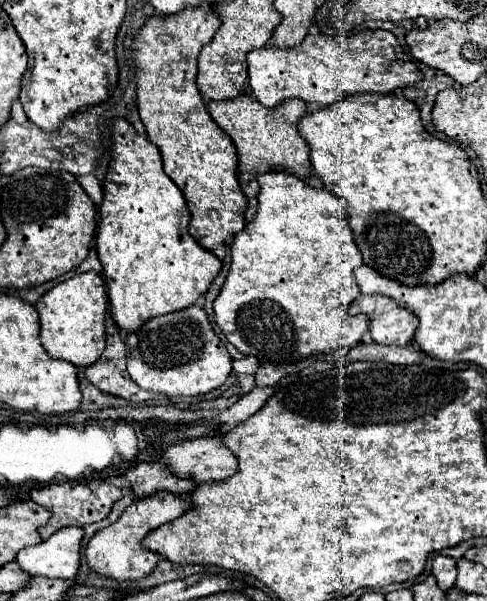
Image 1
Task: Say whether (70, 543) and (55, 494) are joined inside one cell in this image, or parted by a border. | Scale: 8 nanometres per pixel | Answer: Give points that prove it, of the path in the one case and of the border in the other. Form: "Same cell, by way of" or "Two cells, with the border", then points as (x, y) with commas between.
Two cells, with the border (43, 540), (49, 539), (54, 533), (56, 533), (56, 531), (59, 531), (64, 527), (76, 526), (83, 528)

